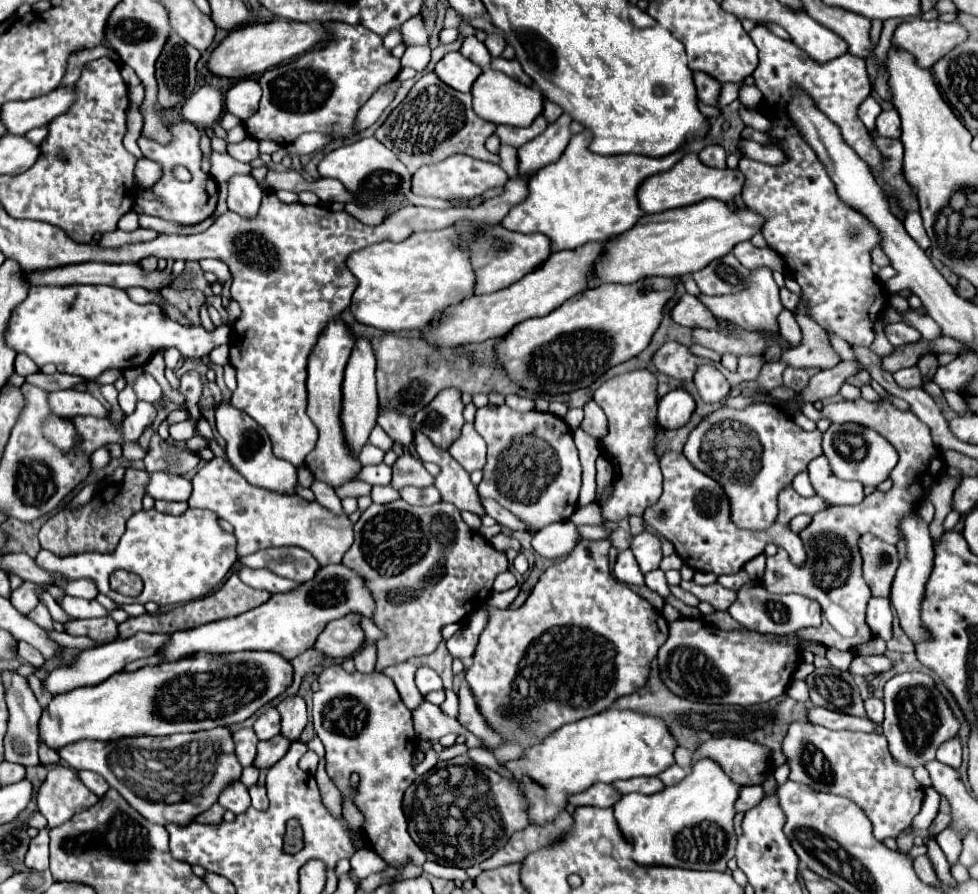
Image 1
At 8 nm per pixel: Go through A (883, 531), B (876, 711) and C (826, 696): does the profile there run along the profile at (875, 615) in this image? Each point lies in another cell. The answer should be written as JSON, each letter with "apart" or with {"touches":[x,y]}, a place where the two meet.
{"A":{"touches":[865,618]},"B":"apart","C":"apart"}

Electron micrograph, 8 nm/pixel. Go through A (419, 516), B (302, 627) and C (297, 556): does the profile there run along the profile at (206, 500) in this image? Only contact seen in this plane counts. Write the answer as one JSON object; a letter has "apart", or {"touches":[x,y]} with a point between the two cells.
{"A":{"touches":[350,546]},"B":{"touches":[330,563]},"C":{"touches":[285,546]}}

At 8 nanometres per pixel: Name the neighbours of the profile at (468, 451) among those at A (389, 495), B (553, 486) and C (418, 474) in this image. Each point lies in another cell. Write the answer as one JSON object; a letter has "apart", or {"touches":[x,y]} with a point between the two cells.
{"A":"apart","B":{"touches":[485,444]},"C":"apart"}

